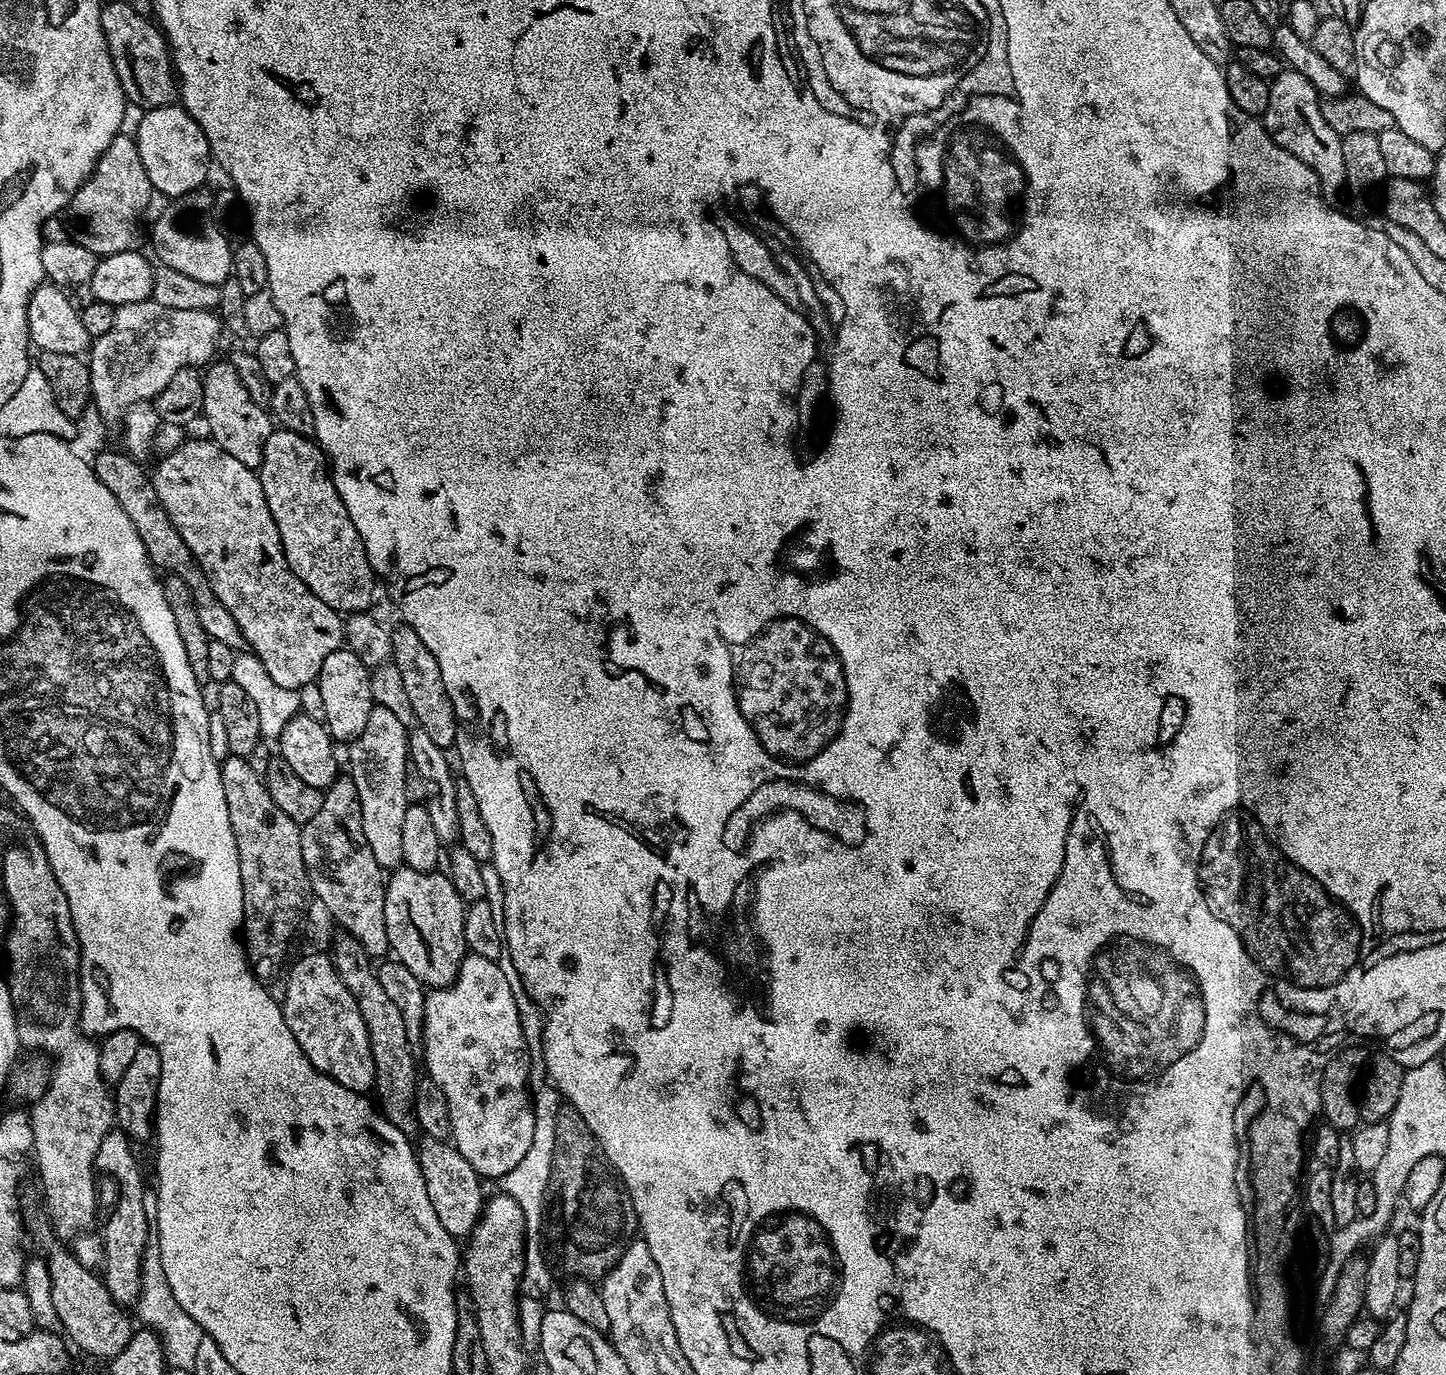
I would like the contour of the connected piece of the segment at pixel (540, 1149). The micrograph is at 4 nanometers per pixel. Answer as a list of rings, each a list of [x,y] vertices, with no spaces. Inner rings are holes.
[[[534,1082],[530,1085],[530,1107],[536,1116],[534,1122],[534,1142],[530,1142],[530,1150],[526,1150],[526,1158],[510,1170],[510,1174],[502,1177],[504,1184],[503,1191],[507,1195],[513,1196],[522,1208],[524,1215],[524,1231],[526,1233],[526,1243],[524,1246],[524,1269],[520,1279],[520,1292],[525,1297],[543,1301],[544,1295],[552,1288],[552,1268],[548,1265],[548,1260],[544,1257],[544,1252],[540,1249],[542,1244],[542,1217],[546,1212],[546,1193],[548,1191],[548,1179],[552,1173],[552,1159],[554,1158],[554,1126],[556,1125],[556,1115],[562,1107],[562,1097],[555,1088],[550,1090],[544,1088],[542,1082]]]

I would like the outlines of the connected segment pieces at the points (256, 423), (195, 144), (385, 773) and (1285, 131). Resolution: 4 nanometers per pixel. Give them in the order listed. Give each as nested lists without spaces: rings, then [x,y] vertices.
[[[212,362],[203,369],[204,378],[204,410],[203,419],[208,419],[208,428],[211,439],[230,454],[230,458],[238,458],[242,466],[259,469],[264,457],[264,447],[274,430],[274,420],[258,402],[246,394],[246,386],[242,386],[242,378],[238,370],[234,370],[231,362],[216,364]]]
[[[163,104],[161,108],[148,108],[134,139],[138,154],[142,154],[142,166],[146,166],[146,174],[159,195],[185,196],[205,183],[210,165],[206,134],[183,106]]]
[[[373,706],[370,710],[370,718],[366,721],[366,730],[362,730],[362,734],[358,734],[358,738],[351,741],[347,745],[348,748],[348,768],[347,771],[352,777],[354,786],[358,786],[358,802],[362,806],[362,830],[366,833],[366,842],[370,842],[370,851],[374,853],[374,858],[378,862],[378,866],[385,870],[395,870],[401,867],[402,861],[405,859],[404,851],[402,850],[402,822],[404,816],[410,812],[410,801],[404,792],[404,779],[406,778],[406,766],[410,761],[408,752],[408,734],[409,729],[402,722],[398,722],[398,717],[393,711],[379,706]]]
[[[1282,70],[1271,81],[1270,102],[1264,111],[1262,123],[1275,144],[1294,154],[1294,158],[1306,162],[1306,166],[1310,166],[1316,176],[1343,185],[1346,177],[1342,162],[1342,137],[1339,132],[1330,130],[1330,122],[1322,118],[1321,99],[1316,88],[1302,74]]]

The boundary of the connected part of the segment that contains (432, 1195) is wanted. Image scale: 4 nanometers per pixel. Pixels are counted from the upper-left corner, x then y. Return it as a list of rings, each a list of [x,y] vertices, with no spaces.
[[[427,1136],[422,1140],[416,1146],[417,1160],[430,1204],[447,1233],[457,1238],[467,1237],[479,1223],[483,1212],[486,1196],[482,1194],[482,1178],[449,1141]]]

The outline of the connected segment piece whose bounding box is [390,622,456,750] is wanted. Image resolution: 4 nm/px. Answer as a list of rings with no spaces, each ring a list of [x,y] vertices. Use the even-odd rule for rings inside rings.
[[[403,622],[391,629],[392,655],[391,663],[398,666],[398,674],[402,674],[402,683],[406,686],[406,695],[410,697],[410,706],[415,723],[427,734],[431,741],[443,750],[448,750],[456,742],[456,715],[450,702],[450,694],[446,694],[446,682],[442,682],[442,670],[438,670],[438,658],[430,654],[426,642],[418,638],[411,626]]]

